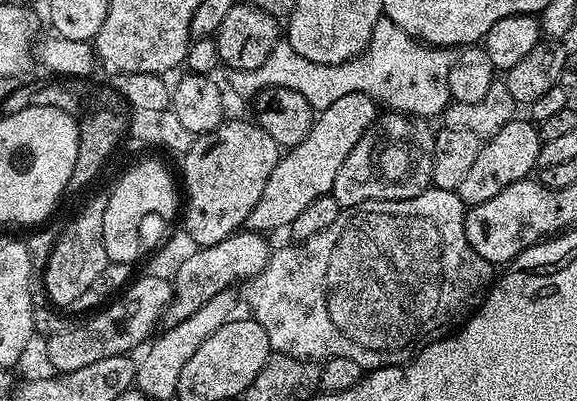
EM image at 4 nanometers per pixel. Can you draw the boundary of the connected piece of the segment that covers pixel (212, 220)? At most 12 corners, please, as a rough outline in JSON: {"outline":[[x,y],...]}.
{"outline":[[231,119],[182,155],[182,230],[199,248],[247,224],[282,154]]}

